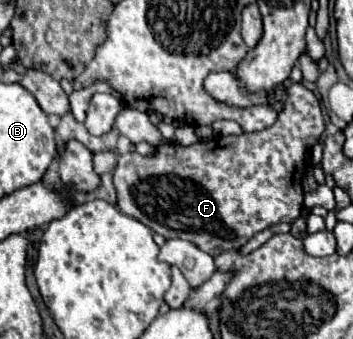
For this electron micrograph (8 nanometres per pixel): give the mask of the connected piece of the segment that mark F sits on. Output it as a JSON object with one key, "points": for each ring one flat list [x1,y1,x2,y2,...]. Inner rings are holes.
{"points":[[292,83,288,89,286,89,286,103,284,103,284,109,278,113,278,119,272,127,268,129,262,129,258,133,240,133,240,135,216,135,208,141,196,141,194,145,180,145,176,141,170,141,170,143,160,143,156,147,154,153,150,155,140,155,136,151,132,153,124,153,118,157,118,167,114,171,114,187,116,187,116,195,118,195,118,207,122,213,142,221,146,227,150,227,154,233,160,233,164,239,186,239,186,241,192,241,196,247,200,247,202,251,210,253,210,255,216,255,216,253,222,253,222,251,228,251,228,249,240,249,250,237,254,237,256,233,276,225,276,223,292,223,300,217,300,211,302,211,302,199,304,199,304,191,302,191,302,177,306,173,306,159,308,159,308,153,312,149,312,145,322,137,324,133,324,117,322,117,322,111,320,111,320,103,318,99,314,97,314,93,310,89,306,89,302,83]]}

